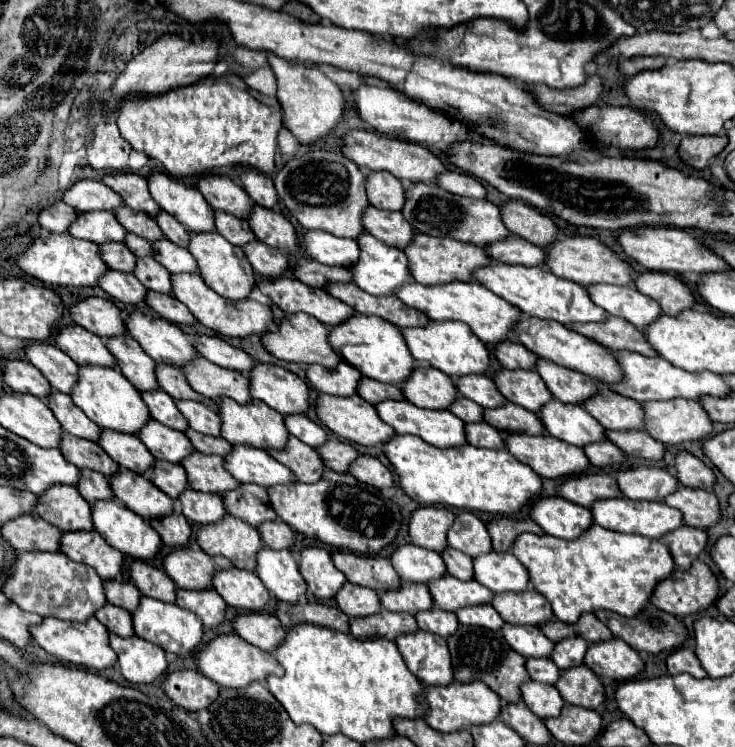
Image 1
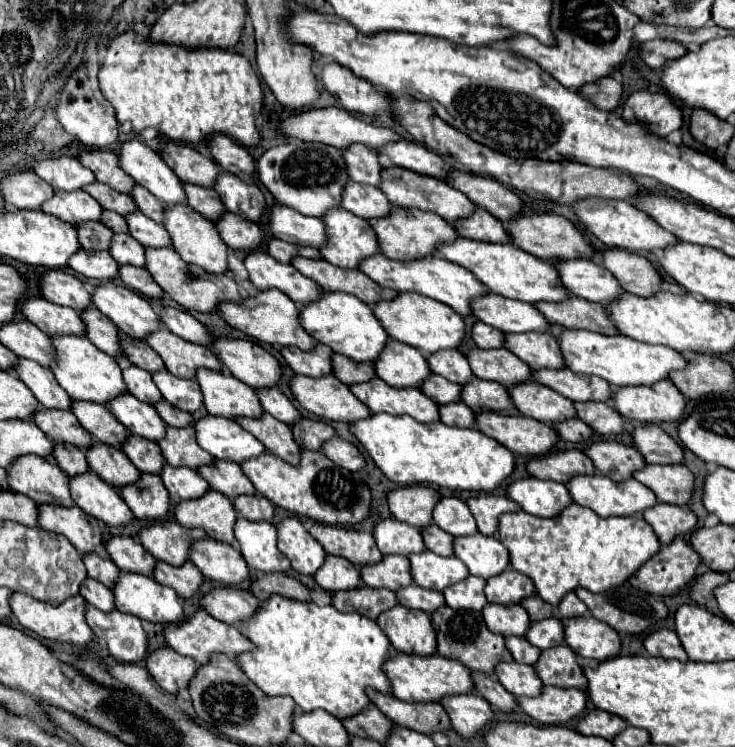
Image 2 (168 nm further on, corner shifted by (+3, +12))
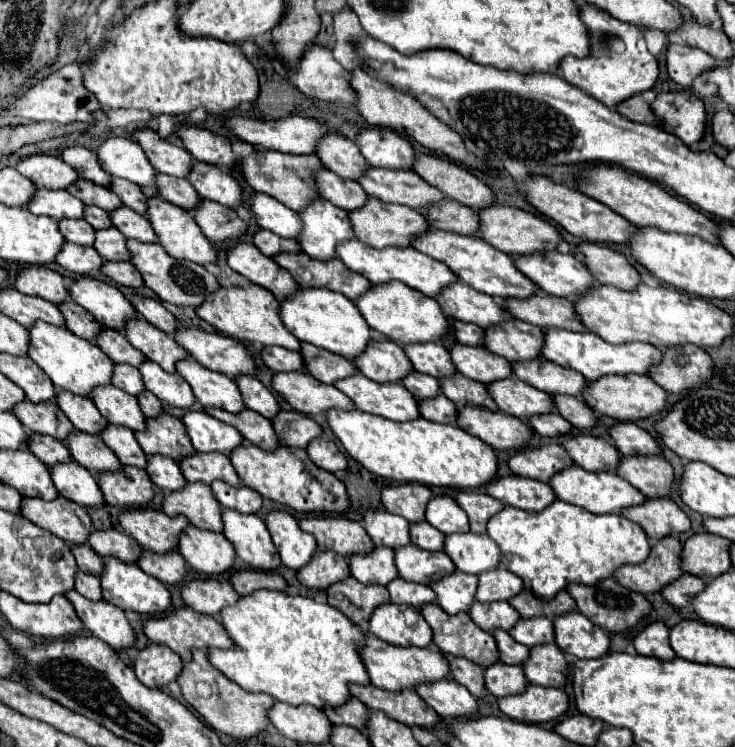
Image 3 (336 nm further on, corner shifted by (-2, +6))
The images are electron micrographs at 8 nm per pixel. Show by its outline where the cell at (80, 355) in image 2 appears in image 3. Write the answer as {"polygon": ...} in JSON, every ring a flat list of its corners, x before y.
{"polygon":[[35,322,29,328,27,356,51,378,51,382,57,388,69,390,73,394,89,396,95,386,111,384,111,370,113,370,111,358,107,358,93,342,73,336,67,328,57,328,47,322]]}

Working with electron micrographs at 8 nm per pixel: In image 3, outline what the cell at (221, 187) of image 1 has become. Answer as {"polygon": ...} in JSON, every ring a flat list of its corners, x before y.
{"polygon":[[139,128,133,132,133,140,143,148,145,156,157,172,185,178,187,170,191,170,191,154,187,154,185,148,159,138,155,130]]}

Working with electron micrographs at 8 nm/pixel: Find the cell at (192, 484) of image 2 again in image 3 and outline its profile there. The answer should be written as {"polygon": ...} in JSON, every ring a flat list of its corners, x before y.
{"polygon":[[151,454,147,456,147,476,151,478,153,484,157,484,163,490,179,490,187,482,177,466,175,460,161,456,161,454]]}

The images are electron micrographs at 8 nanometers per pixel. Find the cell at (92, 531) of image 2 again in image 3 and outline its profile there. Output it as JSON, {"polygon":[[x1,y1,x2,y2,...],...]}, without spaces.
{"polygon":[[61,496,49,502,43,498,23,498,21,514,69,544,85,544,87,534,93,530,87,510]]}

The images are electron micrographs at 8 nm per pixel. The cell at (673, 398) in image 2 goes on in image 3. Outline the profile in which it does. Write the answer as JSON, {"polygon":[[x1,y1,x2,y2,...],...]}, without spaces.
{"polygon":[[625,374,625,376,603,376,595,382,589,382,581,392,585,404,599,414,611,416,615,420,631,422,639,418,647,418,659,414,667,408,667,394,661,386,651,382,651,378,643,374]]}

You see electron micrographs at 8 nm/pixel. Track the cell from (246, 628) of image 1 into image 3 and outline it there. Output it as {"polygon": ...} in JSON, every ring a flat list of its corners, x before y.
{"polygon":[[189,580,181,584,181,598,185,606,195,612,217,616,223,606,231,606,239,600,233,586,227,580]]}

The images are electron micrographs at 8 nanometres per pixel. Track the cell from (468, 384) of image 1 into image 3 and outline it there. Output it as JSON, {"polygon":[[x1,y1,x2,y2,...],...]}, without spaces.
{"polygon":[[425,342,419,346,403,346,403,350,417,372,423,372,423,374,429,374,435,378,455,374,455,368,451,366,451,360,449,360,449,352,439,342]]}

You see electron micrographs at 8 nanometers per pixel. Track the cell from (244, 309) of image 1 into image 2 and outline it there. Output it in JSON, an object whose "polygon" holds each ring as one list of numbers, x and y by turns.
{"polygon":[[146,248,146,270,160,284,160,288,168,292,186,310,210,314,218,310,220,302,226,302,226,300,242,302,244,300,244,296,240,294,240,286,234,278,202,272,202,268,194,268,192,264,186,264,172,248]]}

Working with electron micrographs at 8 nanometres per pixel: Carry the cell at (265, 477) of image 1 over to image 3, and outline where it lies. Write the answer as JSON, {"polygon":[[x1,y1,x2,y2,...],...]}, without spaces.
{"polygon":[[189,410,181,418,181,422,191,440,191,446,197,452,229,454,229,450,235,450,239,444,243,444,243,436,237,434,237,430,233,426,215,420,213,416,205,414,205,412]]}

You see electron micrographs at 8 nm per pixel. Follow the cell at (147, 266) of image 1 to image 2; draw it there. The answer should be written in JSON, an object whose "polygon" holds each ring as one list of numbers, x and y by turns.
{"polygon":[[114,234,114,244,110,246,110,254,118,264,130,264,138,268,146,268,146,248,134,240,130,234,118,236]]}

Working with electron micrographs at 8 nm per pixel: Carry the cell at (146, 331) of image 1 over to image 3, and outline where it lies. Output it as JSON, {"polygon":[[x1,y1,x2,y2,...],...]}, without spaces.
{"polygon":[[91,276,75,280,69,286,69,294,81,308,93,314,99,324,113,330,123,330,123,322,129,316,137,316,131,302,115,286]]}

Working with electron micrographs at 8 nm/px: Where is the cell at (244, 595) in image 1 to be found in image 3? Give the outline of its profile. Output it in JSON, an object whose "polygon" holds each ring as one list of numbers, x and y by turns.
{"polygon":[[187,526,179,536,179,554,193,570,207,576,229,574,235,568,235,548,223,534]]}

